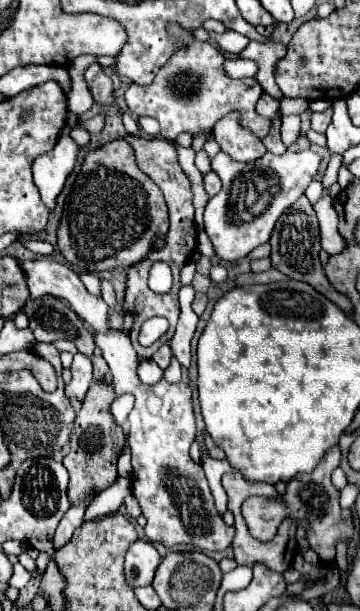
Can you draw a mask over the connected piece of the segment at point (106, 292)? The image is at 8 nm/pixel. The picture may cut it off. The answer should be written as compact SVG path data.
M101 279L101 297L107 301L107 305L109 305L111 309L115 309L117 299L115 299L115 293L113 293L113 285L111 285L107 279Z

